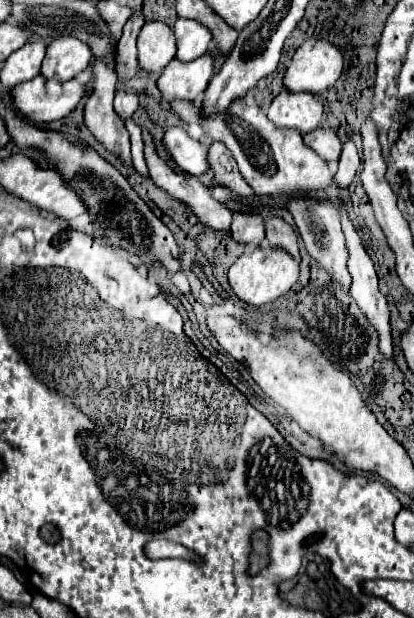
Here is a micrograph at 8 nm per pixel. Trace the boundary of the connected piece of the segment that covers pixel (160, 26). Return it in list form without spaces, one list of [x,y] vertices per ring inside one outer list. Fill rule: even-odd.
[[[150,21],[142,27],[138,37],[138,61],[140,69],[162,71],[176,55],[176,35],[172,27],[160,21]]]

